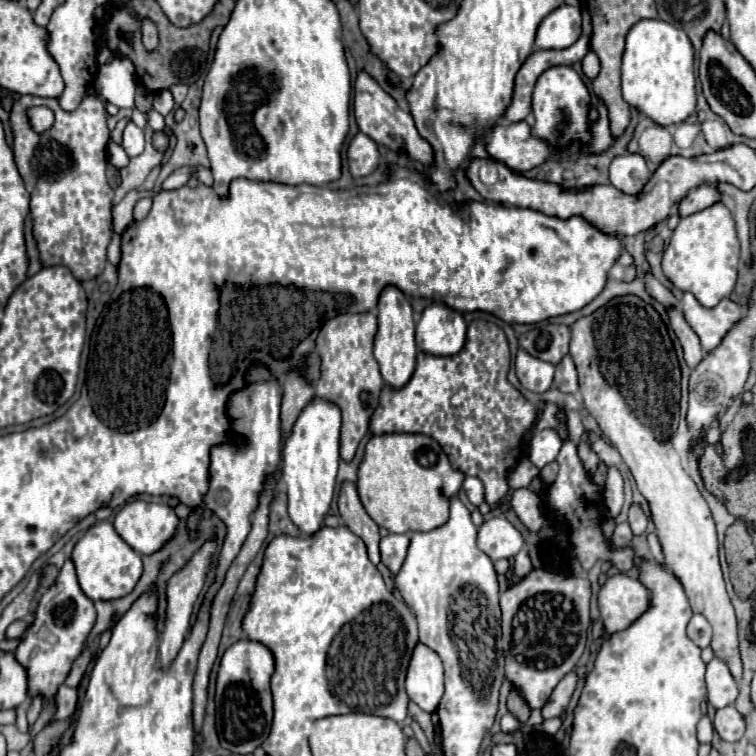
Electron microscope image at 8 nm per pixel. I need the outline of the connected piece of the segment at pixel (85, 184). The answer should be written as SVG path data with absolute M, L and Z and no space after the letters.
M94 93L87 95L76 111L68 113L60 109L58 101L24 95L12 105L12 119L18 123L28 121L28 109L44 105L54 111L54 125L44 133L34 131L12 131L12 151L18 173L24 181L26 191L30 193L30 215L32 215L32 233L40 251L42 267L64 265L72 271L78 281L88 281L98 277L106 265L106 249L112 239L112 197L114 189L106 179L106 143L108 143L108 127L106 127L106 107L104 101Z

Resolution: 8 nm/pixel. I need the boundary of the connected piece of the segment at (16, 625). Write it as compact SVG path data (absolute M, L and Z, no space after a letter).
M28 619L28 621L14 621L14 623L6 629L6 639L20 639L20 635L24 635L28 623L30 623L30 619Z

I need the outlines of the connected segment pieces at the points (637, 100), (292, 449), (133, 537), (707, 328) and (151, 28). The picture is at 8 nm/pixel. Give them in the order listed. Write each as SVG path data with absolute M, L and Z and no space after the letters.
M662 19L638 21L628 37L621 64L621 91L624 101L636 107L658 125L686 121L696 109L694 47L682 29Z
M314 397L298 415L282 449L282 481L288 487L288 513L294 525L312 535L320 529L336 487L340 463L340 409L322 397Z
M130 501L116 513L116 533L138 553L150 555L158 551L176 531L178 517L172 507Z
M684 293L682 311L694 333L700 337L704 351L716 349L724 335L742 319L742 311L736 301L722 299L716 307L706 309L692 293Z
M140 19L140 29L142 29L142 43L146 47L146 51L154 51L158 47L158 29L156 29L156 23L150 21L150 19Z

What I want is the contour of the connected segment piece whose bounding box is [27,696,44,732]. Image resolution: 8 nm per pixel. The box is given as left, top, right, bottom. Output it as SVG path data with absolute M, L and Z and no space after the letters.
M35 697L30 701L28 710L27 710L27 720L29 724L29 732L31 731L31 727L36 722L39 717L40 712L42 711L44 706L44 702L42 697Z

